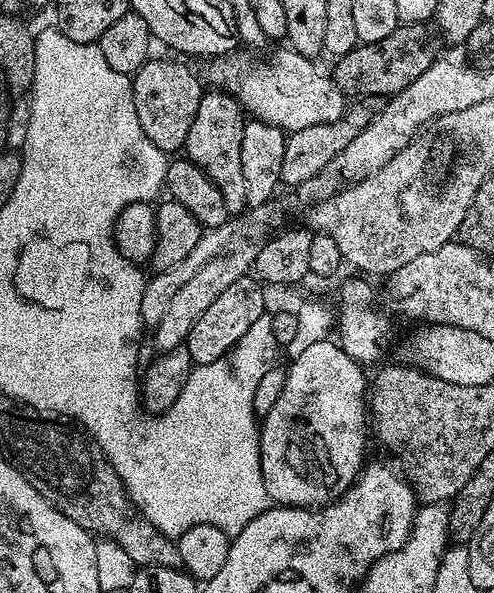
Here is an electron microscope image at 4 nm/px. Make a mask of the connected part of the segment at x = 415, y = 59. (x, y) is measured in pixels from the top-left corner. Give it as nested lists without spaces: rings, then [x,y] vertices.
[[[421,22],[399,24],[392,36],[384,36],[384,40],[373,44],[360,44],[352,52],[341,55],[332,69],[335,84],[343,94],[375,94],[385,99],[392,94],[399,94],[416,76],[428,72],[430,65],[436,61],[434,54],[435,35],[426,31],[427,27]]]

